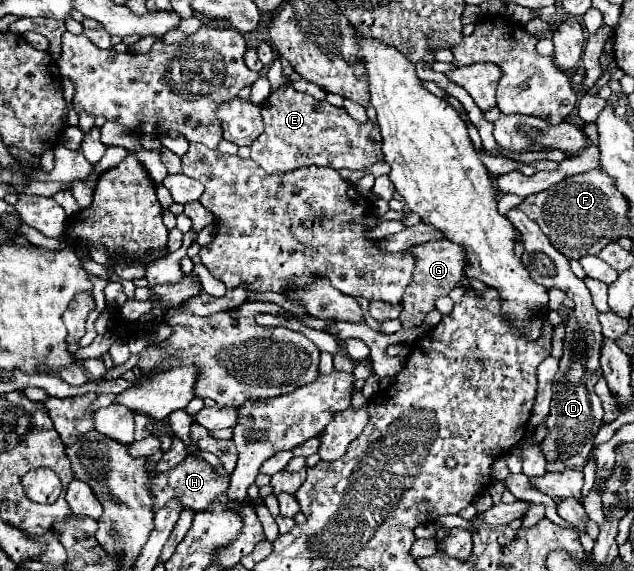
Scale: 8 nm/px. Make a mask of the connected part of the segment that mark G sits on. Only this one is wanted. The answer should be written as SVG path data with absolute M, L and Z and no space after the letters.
M446 238L414 246L408 252L414 252L414 258L418 260L418 264L414 270L414 280L410 282L410 288L406 288L406 296L402 298L404 310L400 314L400 320L402 320L404 328L412 328L412 326L422 324L426 314L436 308L436 300L440 296L448 296L452 288L456 288L458 284L462 284L462 280L466 280L464 270L468 264L466 250L460 244L446 240Z

